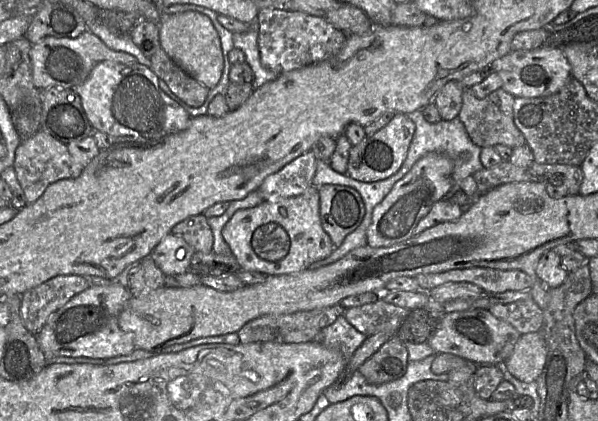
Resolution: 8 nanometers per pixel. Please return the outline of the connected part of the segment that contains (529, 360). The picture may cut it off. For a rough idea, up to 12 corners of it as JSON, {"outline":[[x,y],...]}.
{"outline":[[539,332],[520,336],[502,367],[529,383],[542,373],[547,345]]}

